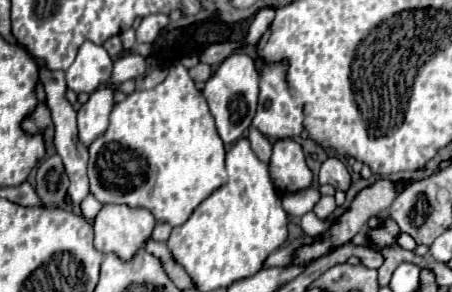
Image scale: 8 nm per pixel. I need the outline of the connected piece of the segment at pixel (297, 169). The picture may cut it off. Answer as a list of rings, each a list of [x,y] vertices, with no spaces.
[[[293,138],[275,140],[269,174],[279,196],[313,188],[315,182],[315,174],[307,166],[303,146]]]

